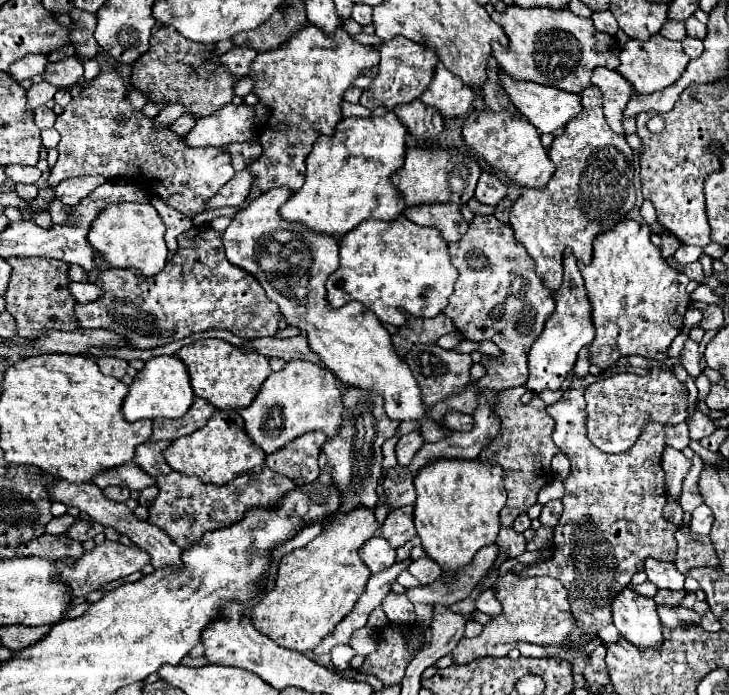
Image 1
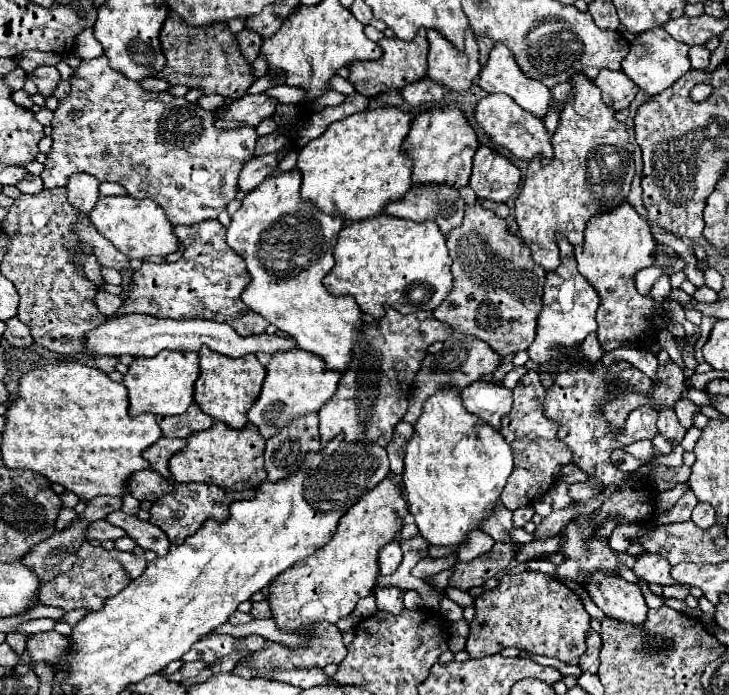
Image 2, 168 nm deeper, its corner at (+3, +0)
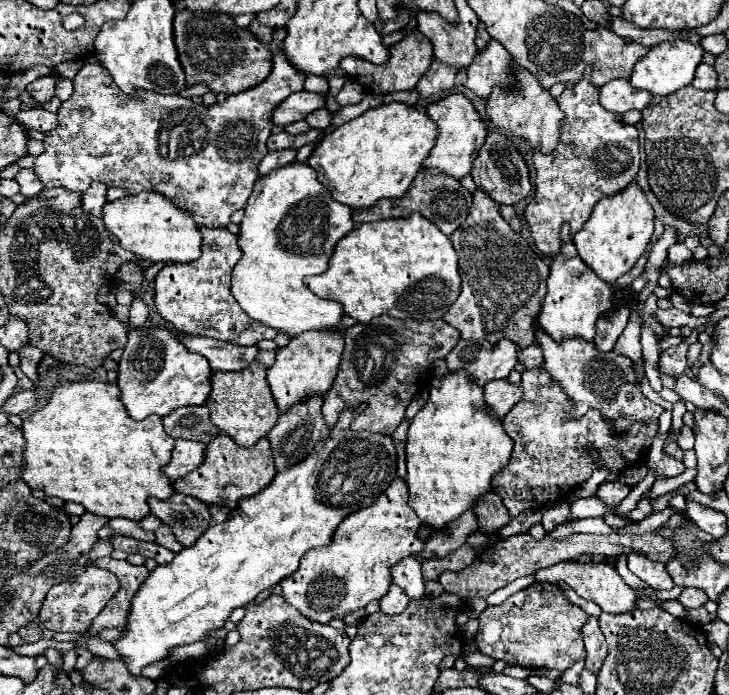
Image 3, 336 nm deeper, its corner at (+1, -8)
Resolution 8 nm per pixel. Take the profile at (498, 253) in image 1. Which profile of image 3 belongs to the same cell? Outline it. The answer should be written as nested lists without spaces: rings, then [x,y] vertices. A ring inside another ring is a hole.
[[[476,192],[472,194],[474,204],[464,222],[452,236],[452,246],[460,258],[460,276],[462,276],[462,292],[458,300],[450,306],[444,314],[444,320],[454,326],[462,338],[486,338],[490,344],[500,342],[500,338],[510,338],[520,348],[526,348],[534,342],[534,322],[540,312],[540,300],[546,292],[546,278],[548,278],[548,264],[530,248],[530,244],[516,234],[500,216],[500,206],[490,200],[488,194]]]

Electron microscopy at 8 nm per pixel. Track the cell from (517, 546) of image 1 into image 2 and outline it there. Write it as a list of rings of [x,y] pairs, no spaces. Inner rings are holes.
[[[502,502],[496,504],[496,510],[494,514],[482,522],[480,526],[486,534],[490,534],[496,542],[510,542],[514,544],[510,532],[514,530],[514,524],[512,524],[512,512],[508,508],[502,506]]]

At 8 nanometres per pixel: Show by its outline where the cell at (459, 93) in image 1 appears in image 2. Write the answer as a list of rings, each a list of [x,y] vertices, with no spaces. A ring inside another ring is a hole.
[[[466,30],[465,50],[458,52],[438,32],[428,32],[428,72],[426,76],[454,92],[466,92],[480,72],[478,46],[472,30]]]

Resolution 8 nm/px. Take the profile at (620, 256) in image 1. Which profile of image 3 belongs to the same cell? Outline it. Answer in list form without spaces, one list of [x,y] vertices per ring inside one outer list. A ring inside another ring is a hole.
[[[632,182],[616,196],[604,196],[592,210],[590,220],[580,232],[574,234],[574,244],[582,260],[604,280],[616,282],[618,276],[626,274],[634,262],[648,248],[650,236],[654,232],[654,210],[646,200],[642,188]]]

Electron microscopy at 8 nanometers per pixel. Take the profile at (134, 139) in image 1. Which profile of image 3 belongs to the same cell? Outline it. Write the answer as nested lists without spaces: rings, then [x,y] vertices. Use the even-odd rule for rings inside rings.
[[[278,42],[272,72],[264,82],[250,90],[232,94],[228,100],[214,106],[196,104],[182,96],[162,96],[156,92],[142,92],[140,98],[124,96],[100,62],[88,62],[74,78],[74,94],[62,102],[58,110],[58,126],[44,134],[44,152],[36,158],[34,172],[44,188],[62,186],[74,192],[84,192],[90,188],[90,182],[100,180],[106,186],[126,188],[130,194],[138,194],[142,190],[160,192],[180,208],[192,212],[198,226],[228,226],[232,212],[246,206],[258,178],[258,164],[268,154],[266,142],[274,126],[272,112],[292,92],[300,92],[302,84],[304,76],[288,64],[282,42]]]

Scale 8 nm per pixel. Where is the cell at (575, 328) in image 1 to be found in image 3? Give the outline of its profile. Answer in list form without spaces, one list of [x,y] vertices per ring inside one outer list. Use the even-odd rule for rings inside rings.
[[[566,224],[560,228],[560,236],[564,244],[556,256],[550,256],[548,292],[542,302],[538,324],[556,342],[572,336],[592,340],[596,334],[596,320],[600,314],[612,308],[612,286],[604,284],[604,280],[600,280],[588,266],[584,266],[584,260],[580,260],[580,254],[576,252],[574,240],[570,236],[570,228],[566,228]]]

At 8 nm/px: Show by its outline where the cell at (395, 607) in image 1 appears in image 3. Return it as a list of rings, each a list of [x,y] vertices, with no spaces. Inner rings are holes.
[[[392,584],[388,594],[384,598],[380,598],[380,610],[384,614],[400,614],[408,606],[408,602],[410,602],[410,598],[406,596],[406,592],[402,588],[398,588],[396,584]]]

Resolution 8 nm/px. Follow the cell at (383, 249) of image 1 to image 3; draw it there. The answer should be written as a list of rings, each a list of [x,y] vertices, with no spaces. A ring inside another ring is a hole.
[[[414,212],[408,218],[360,224],[360,228],[356,226],[336,244],[328,270],[318,276],[304,278],[304,284],[316,296],[340,302],[346,316],[366,324],[380,314],[388,314],[392,318],[442,318],[444,312],[448,312],[448,308],[456,302],[462,280],[458,274],[458,256],[450,244],[450,238],[444,236],[428,218]]]

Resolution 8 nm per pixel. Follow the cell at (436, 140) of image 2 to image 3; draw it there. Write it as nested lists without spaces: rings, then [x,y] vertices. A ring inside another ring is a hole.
[[[448,94],[448,96],[428,104],[428,116],[438,124],[440,134],[438,134],[436,146],[432,148],[430,156],[424,160],[424,166],[440,168],[442,172],[460,180],[462,176],[466,176],[470,172],[472,162],[484,144],[484,138],[488,134],[486,124],[480,118],[480,114],[476,112],[474,104],[464,94]]]

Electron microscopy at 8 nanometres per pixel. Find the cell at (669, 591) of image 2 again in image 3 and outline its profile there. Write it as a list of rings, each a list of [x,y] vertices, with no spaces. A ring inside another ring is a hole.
[[[686,588],[686,590],[680,594],[678,600],[680,600],[682,606],[686,606],[686,608],[700,608],[700,606],[704,606],[704,604],[708,602],[708,596],[706,596],[704,590]]]

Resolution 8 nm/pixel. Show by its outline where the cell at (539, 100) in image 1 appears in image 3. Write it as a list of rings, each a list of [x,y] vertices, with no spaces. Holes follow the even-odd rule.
[[[490,40],[484,50],[478,50],[476,60],[466,68],[466,82],[464,86],[470,88],[476,96],[488,98],[492,88],[504,86],[508,88],[512,84],[512,56],[506,52],[506,48],[498,40]]]

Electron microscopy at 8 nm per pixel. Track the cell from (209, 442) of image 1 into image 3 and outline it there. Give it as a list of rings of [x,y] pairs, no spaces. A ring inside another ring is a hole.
[[[220,434],[208,444],[204,464],[196,468],[194,472],[190,472],[188,476],[174,480],[174,488],[176,492],[194,496],[206,504],[220,504],[220,506],[234,510],[240,498],[258,494],[274,480],[274,476],[276,476],[276,466],[272,460],[268,438],[262,438],[258,444],[250,448],[242,448],[230,436]]]

